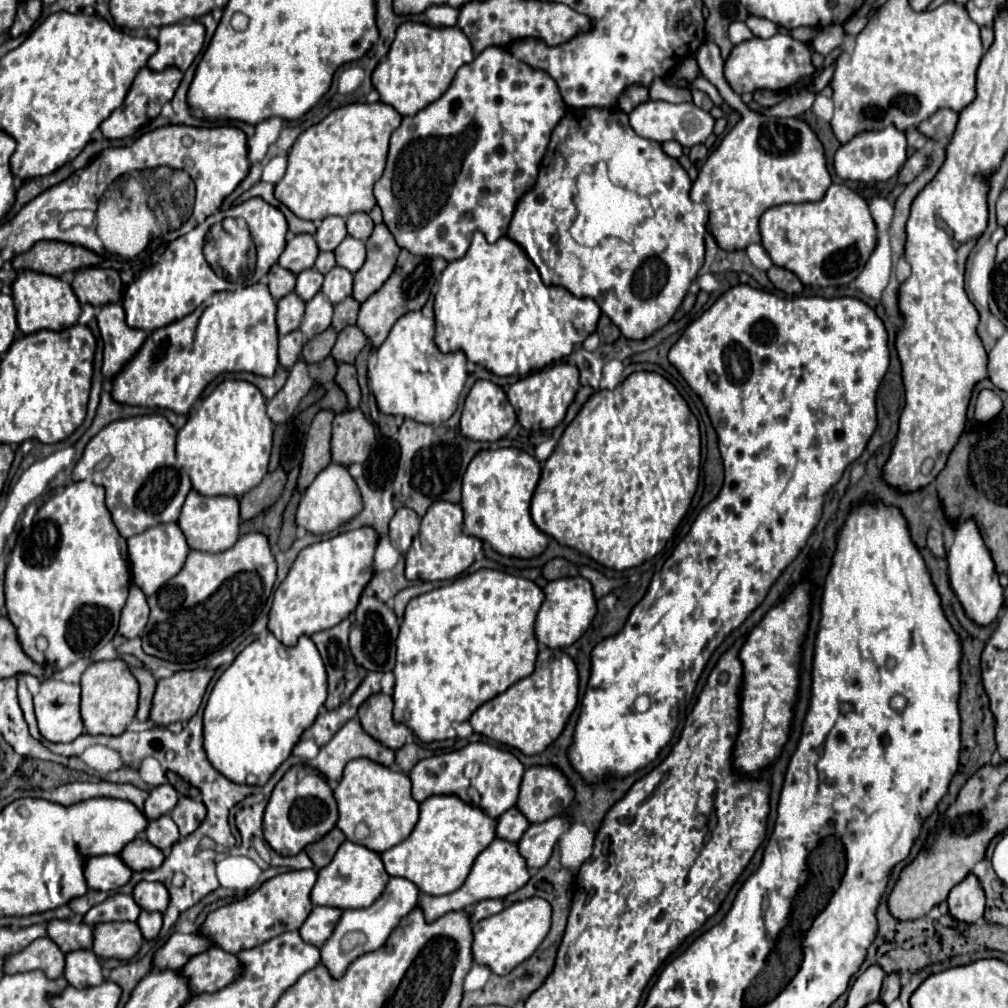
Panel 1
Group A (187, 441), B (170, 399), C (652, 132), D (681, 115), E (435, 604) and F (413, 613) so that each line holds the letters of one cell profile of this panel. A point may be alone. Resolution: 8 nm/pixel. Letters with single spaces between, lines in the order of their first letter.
A
B
C D
E F

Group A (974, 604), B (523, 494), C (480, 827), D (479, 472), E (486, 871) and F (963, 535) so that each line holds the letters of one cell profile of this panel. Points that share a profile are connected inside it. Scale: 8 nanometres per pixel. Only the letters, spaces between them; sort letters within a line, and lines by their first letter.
A F
B D
C
E

